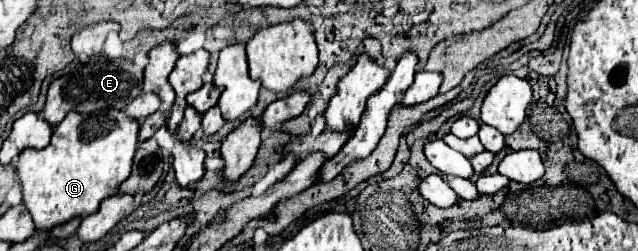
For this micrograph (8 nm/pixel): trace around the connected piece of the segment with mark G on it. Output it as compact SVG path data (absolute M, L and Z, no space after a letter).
M106 110L98 114L82 116L78 112L70 112L58 128L52 132L52 142L42 150L26 148L18 162L16 162L16 174L22 186L22 202L26 210L30 212L36 230L52 230L54 226L66 224L68 220L76 216L88 216L98 212L100 202L106 196L114 196L118 192L118 186L130 176L132 170L132 158L138 146L138 122L128 118L120 110Z

